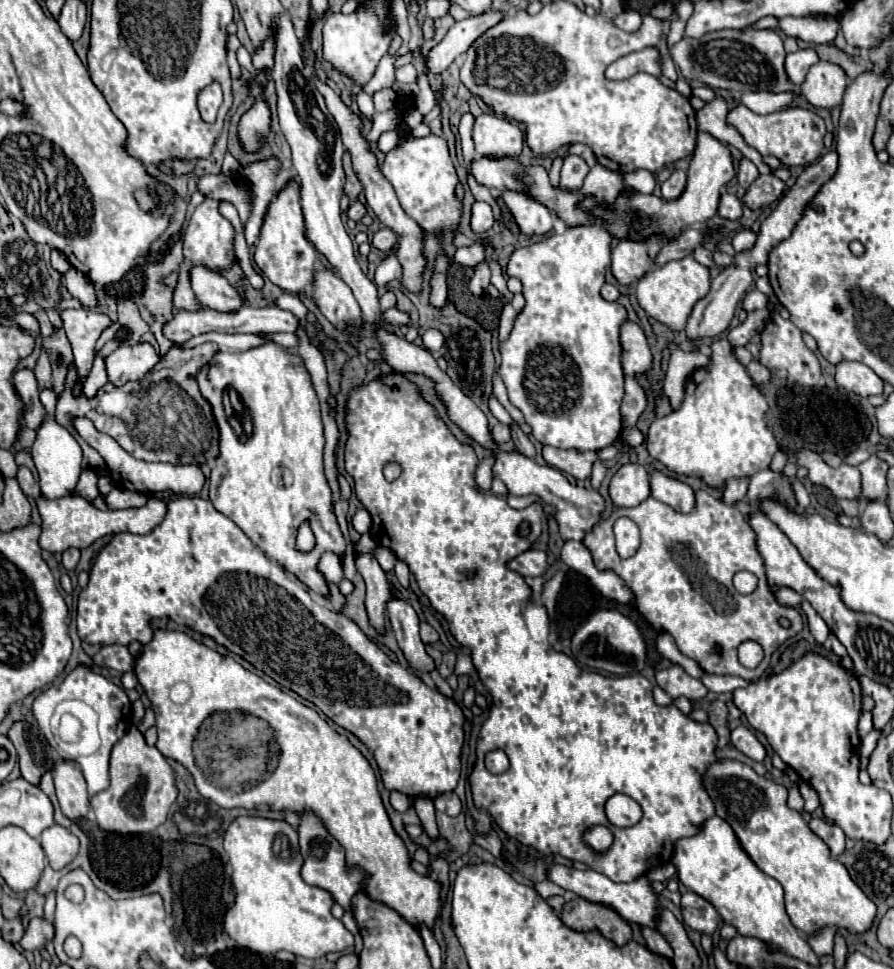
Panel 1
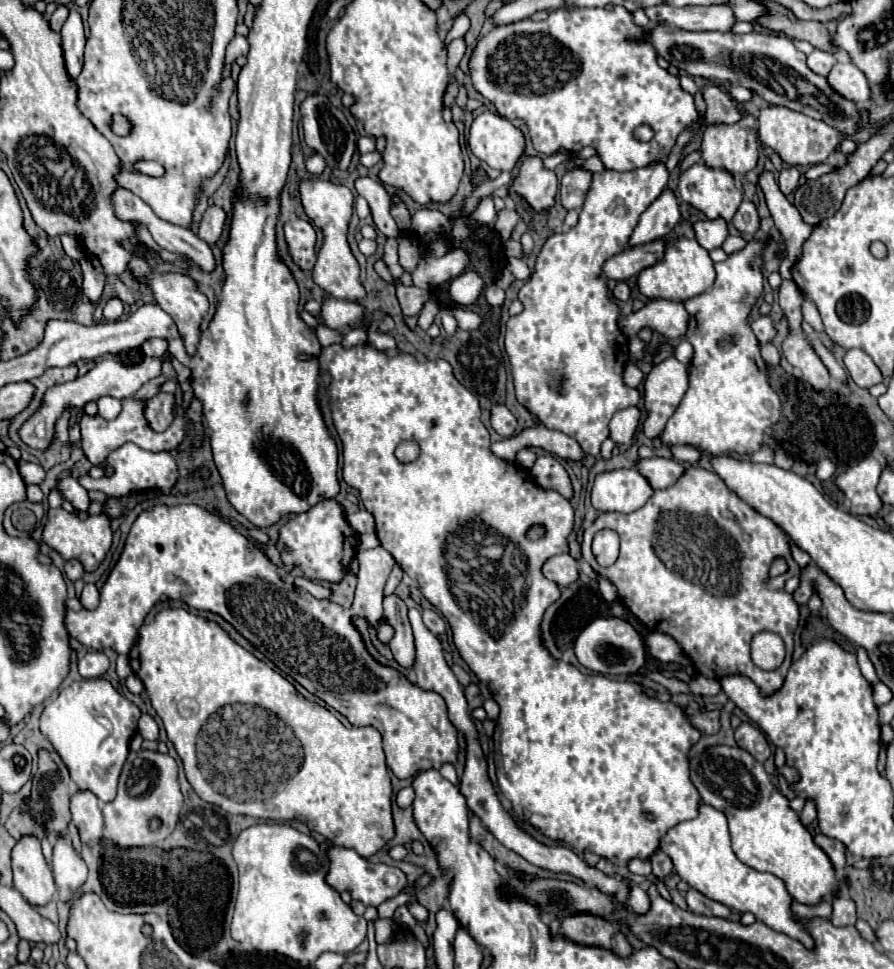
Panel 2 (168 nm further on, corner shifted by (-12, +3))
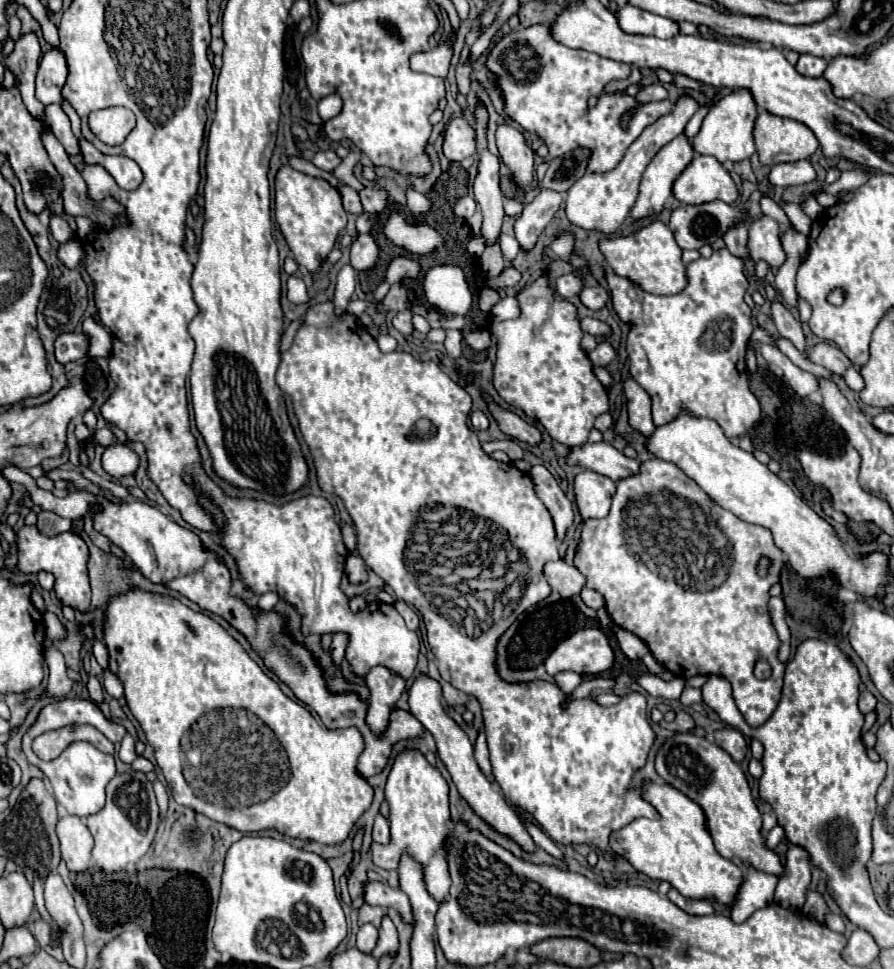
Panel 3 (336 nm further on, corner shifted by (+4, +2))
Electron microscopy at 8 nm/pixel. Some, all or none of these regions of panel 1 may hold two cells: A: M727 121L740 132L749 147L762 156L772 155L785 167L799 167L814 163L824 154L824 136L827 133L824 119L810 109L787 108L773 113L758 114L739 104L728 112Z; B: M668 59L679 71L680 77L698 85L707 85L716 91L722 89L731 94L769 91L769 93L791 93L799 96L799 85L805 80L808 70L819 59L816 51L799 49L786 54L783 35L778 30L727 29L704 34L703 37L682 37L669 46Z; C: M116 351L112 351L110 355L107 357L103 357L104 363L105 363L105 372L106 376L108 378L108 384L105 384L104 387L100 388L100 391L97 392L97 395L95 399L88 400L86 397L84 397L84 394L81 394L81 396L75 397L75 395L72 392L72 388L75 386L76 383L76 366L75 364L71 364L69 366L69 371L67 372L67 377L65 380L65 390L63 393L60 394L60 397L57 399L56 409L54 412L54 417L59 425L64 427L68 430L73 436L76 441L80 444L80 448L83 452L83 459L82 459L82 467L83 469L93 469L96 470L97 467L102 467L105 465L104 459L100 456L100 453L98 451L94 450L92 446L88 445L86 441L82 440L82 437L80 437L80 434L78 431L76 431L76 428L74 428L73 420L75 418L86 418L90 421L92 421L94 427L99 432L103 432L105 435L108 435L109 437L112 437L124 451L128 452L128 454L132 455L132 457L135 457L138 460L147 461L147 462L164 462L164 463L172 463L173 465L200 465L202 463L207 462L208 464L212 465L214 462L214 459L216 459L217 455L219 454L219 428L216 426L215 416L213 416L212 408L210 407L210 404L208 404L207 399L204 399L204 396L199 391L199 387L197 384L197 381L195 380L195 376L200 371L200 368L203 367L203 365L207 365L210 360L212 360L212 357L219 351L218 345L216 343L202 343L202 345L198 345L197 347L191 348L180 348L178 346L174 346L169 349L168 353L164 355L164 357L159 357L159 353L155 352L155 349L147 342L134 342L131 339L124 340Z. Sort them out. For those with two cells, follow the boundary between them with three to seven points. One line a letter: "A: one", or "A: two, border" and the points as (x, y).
A: one
B: two, border (787, 54), (784, 57), (784, 69), (788, 79), (797, 89)
C: two, border (160, 357), (155, 365), (138, 380), (131, 380), (121, 386), (115, 386), (109, 382)

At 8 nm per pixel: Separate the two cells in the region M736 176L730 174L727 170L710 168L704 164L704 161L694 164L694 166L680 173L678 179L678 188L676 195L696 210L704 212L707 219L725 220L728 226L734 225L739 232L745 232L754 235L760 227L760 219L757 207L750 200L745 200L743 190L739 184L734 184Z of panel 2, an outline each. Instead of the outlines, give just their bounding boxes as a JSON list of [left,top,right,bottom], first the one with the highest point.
[[676,161,744,226],[732,199,760,235]]

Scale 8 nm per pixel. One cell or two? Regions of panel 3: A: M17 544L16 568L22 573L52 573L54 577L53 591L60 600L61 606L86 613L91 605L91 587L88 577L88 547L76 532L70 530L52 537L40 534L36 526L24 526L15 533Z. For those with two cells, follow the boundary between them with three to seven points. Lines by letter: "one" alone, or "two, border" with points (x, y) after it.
A: one

